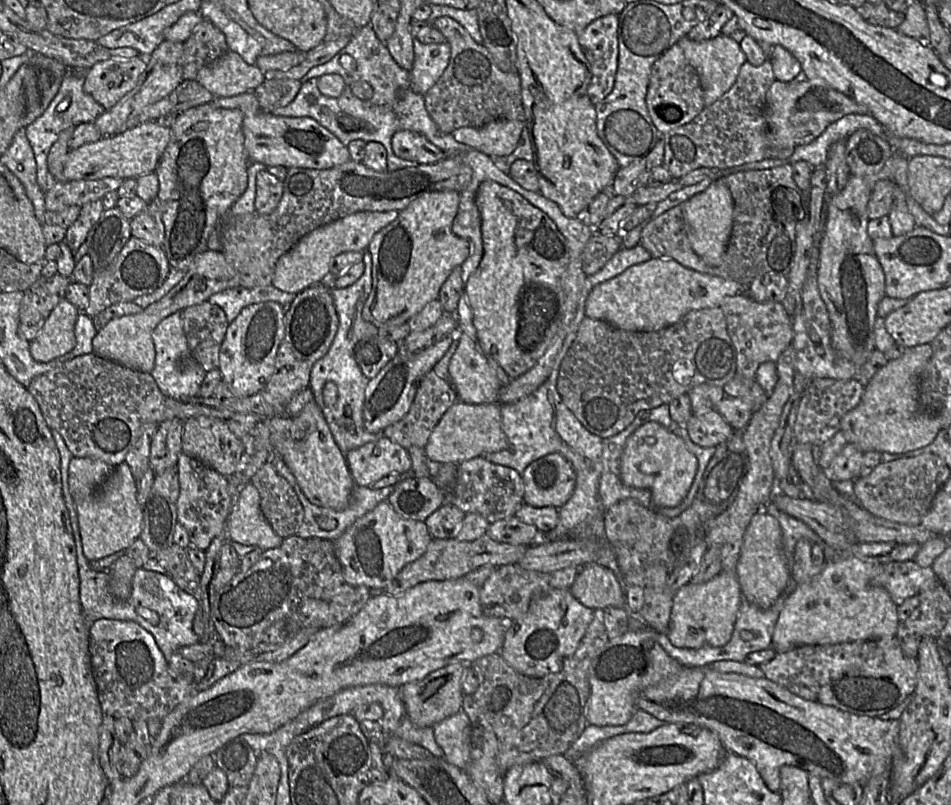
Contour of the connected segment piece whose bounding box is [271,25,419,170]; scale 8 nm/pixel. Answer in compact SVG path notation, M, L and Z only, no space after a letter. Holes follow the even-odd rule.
M369 25L358 29L354 35L351 36L350 42L339 53L337 53L328 62L311 68L301 80L303 83L295 99L287 106L271 111L273 115L285 117L311 117L328 129L345 146L347 146L353 140L381 143L387 150L388 170L414 167L419 164L415 161L405 160L397 157L394 154L391 146L393 135L397 131L402 130L401 117L405 115L405 113L397 114L393 105L396 102L398 93L410 87L410 73L402 70L396 65L391 58L385 43L381 42L377 38L373 29ZM342 55L350 55L354 59L355 69L352 72L346 71L341 66L339 59ZM325 74L338 74L344 80L344 89L339 97L327 97L319 91L317 86L317 78ZM357 81L366 81L372 86L374 94L371 99L361 100L353 95L351 85Z

